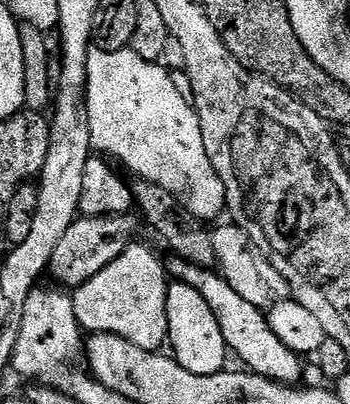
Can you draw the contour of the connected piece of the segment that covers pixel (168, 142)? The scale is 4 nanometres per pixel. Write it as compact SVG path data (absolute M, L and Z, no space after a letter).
M93 49L88 52L86 102L93 152L111 157L121 168L126 167L133 171L137 180L166 189L195 219L209 221L208 219L216 219L220 214L222 216L225 214L228 205L226 189L214 165L210 165L210 157L206 157L206 145L202 145L202 125L196 115L195 106L185 92L184 95L180 92L179 85L172 80L171 73L164 65L146 61L130 49L123 51Z

